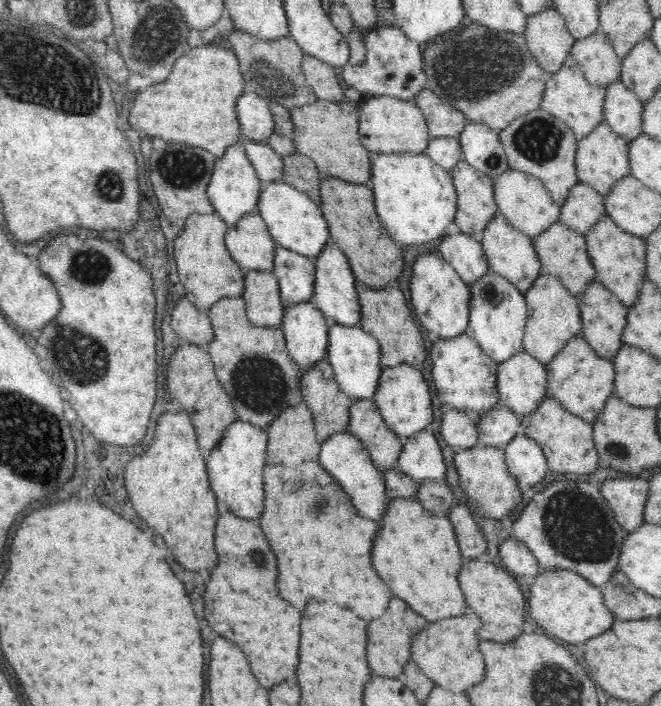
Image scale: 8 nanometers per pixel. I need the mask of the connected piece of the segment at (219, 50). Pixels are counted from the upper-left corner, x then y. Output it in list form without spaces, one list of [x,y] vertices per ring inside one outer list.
[[[214,41],[193,49],[189,48],[174,62],[172,72],[166,80],[148,86],[142,94],[137,92],[129,110],[130,124],[132,129],[140,130],[144,134],[158,134],[160,138],[168,140],[168,144],[182,143],[200,147],[219,158],[229,146],[238,143],[238,136],[242,135],[237,118],[236,100],[246,90],[245,85],[238,57],[224,45]]]

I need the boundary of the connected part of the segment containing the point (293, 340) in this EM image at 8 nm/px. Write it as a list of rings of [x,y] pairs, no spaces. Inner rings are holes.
[[[298,302],[298,304],[284,305],[283,336],[286,339],[288,355],[294,359],[304,371],[316,364],[318,360],[327,359],[327,342],[330,321],[328,321],[313,302]]]

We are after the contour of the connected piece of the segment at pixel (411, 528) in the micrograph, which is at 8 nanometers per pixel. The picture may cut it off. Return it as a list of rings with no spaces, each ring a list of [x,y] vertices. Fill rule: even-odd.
[[[394,498],[382,512],[382,530],[374,542],[372,562],[388,588],[429,622],[462,616],[469,611],[458,584],[458,570],[464,561],[450,519],[432,516],[418,498]]]

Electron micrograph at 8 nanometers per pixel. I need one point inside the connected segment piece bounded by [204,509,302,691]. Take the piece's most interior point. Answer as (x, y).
(242, 602)

